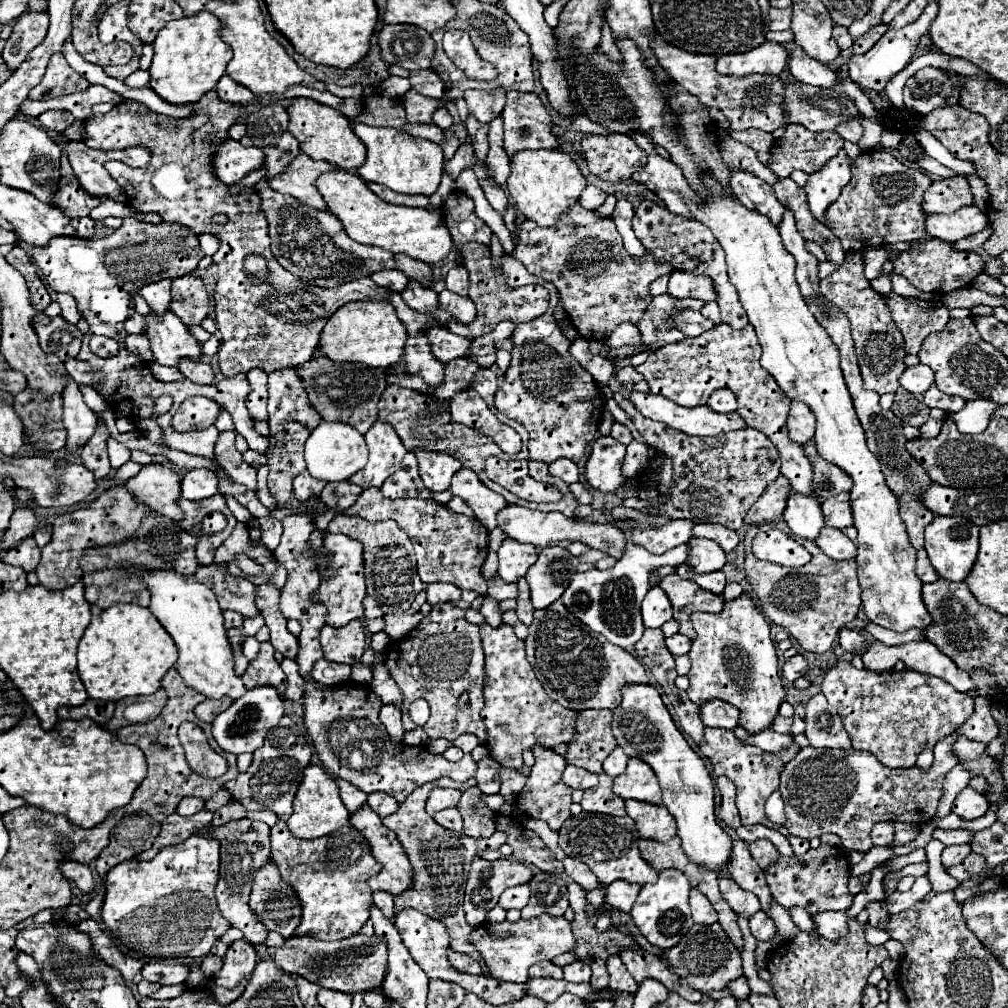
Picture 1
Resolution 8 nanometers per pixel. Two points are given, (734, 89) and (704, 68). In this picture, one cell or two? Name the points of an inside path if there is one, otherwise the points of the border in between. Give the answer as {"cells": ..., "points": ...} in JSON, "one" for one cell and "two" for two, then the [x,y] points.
{"cells":"one","points":[[719,78]]}

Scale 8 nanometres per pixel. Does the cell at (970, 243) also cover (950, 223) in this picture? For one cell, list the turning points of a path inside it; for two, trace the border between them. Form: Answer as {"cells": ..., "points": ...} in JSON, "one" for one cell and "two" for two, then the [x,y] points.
{"cells":"two","points":[[954,243],[967,238],[967,236],[975,235],[977,232],[982,232],[983,228],[986,228],[987,224],[989,224]]}

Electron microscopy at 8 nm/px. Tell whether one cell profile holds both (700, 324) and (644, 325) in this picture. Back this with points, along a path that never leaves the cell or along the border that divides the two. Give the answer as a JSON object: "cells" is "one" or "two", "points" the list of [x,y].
{"cells":"two","points":[[686,337],[675,326],[675,323],[672,323],[672,315],[685,310],[701,311]]}

